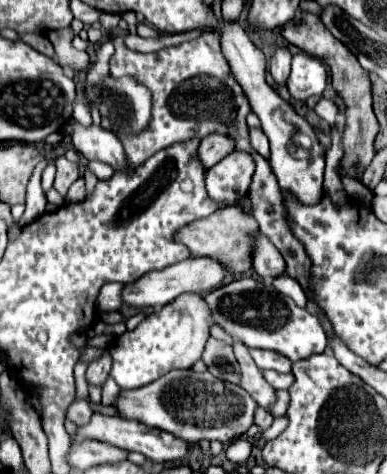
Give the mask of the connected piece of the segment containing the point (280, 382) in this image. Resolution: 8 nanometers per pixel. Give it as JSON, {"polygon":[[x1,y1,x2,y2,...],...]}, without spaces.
{"polygon":[[263,370,263,378,265,378,275,390,279,390,279,388,289,388,289,386,293,384,293,376,291,376,291,374,279,374,279,372,275,372,275,370]]}

